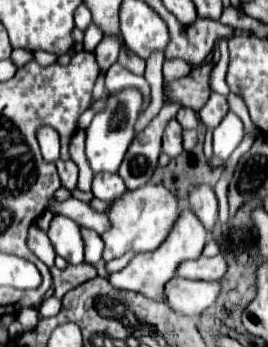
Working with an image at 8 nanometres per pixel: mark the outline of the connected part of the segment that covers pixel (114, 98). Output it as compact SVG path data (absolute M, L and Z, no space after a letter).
M125 88L121 92L109 94L107 104L101 112L93 116L93 122L89 124L87 132L87 148L85 154L89 158L89 164L93 172L117 172L119 164L135 136L135 122L143 106L143 94L137 88Z

